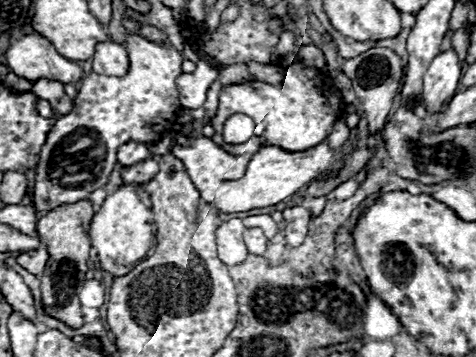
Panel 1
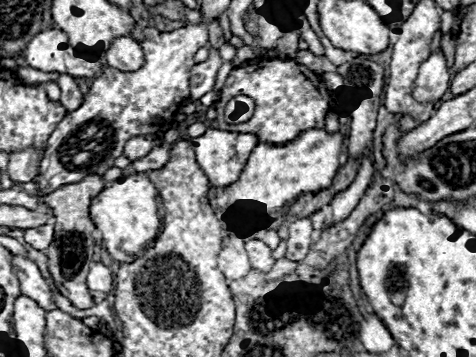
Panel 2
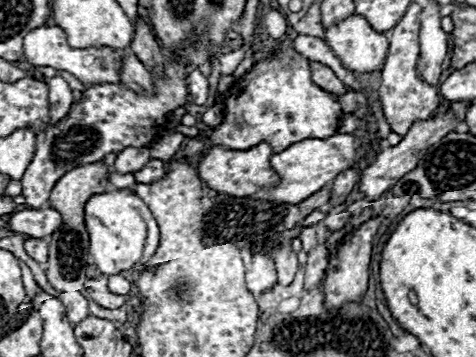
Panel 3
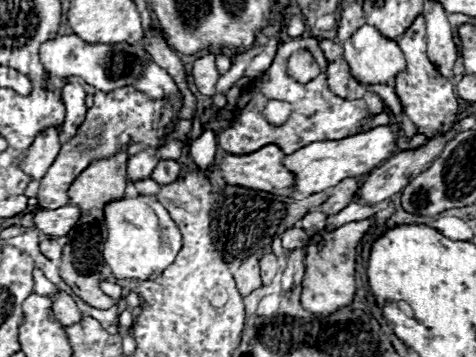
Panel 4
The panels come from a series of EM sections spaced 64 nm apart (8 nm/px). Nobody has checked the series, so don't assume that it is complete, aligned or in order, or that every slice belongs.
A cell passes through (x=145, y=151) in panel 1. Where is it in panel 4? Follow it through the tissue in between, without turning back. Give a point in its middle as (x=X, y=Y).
(x=140, y=167)

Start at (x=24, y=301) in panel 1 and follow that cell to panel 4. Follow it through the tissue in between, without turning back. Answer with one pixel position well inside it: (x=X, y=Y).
(x=65, y=308)

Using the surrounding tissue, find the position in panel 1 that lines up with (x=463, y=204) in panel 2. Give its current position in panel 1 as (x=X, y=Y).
(x=463, y=192)

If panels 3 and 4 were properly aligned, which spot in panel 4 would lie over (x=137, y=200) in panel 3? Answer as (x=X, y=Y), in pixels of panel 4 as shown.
(x=153, y=199)

